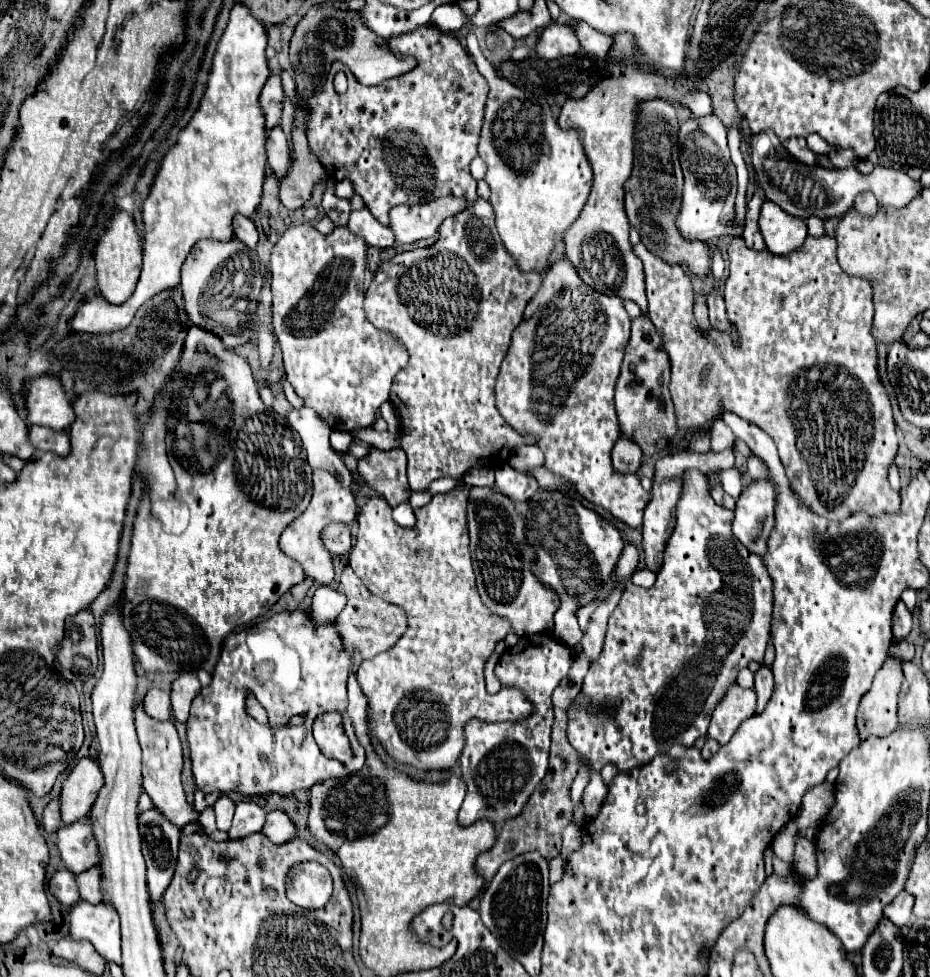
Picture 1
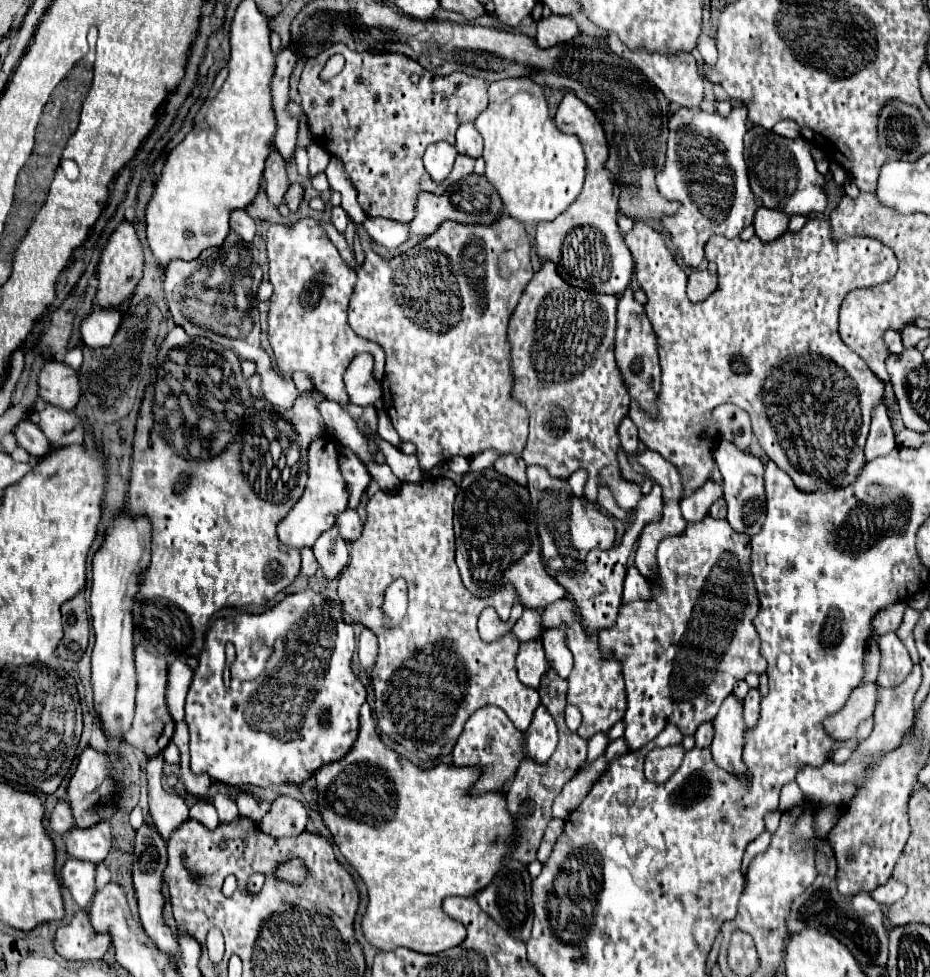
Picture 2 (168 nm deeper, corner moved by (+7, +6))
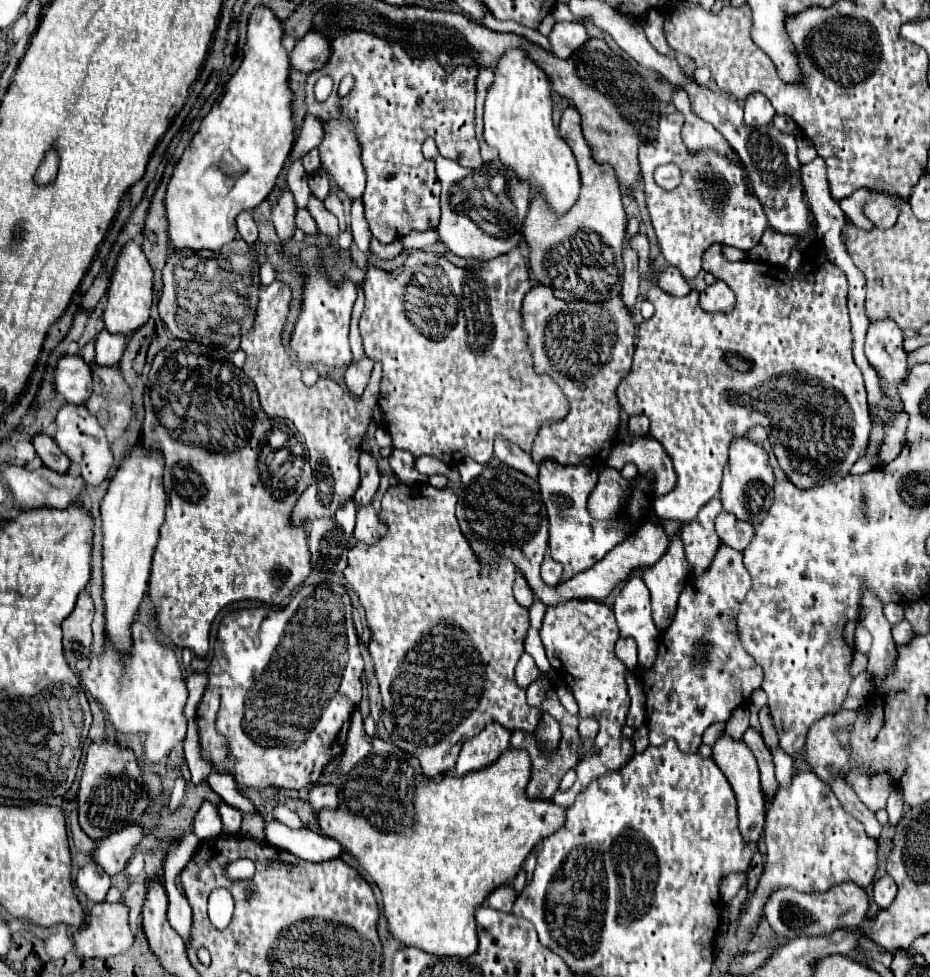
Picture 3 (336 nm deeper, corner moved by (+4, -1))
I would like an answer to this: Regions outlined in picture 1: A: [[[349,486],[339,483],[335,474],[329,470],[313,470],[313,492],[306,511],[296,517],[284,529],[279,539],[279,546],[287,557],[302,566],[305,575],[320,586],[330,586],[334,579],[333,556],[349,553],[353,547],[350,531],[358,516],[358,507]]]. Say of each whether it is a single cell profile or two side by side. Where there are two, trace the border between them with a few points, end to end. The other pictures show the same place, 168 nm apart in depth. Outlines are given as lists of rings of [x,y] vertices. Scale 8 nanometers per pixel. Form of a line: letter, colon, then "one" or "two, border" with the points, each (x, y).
A: two, border (350, 525), (342, 521), (333, 521), (322, 530), (322, 542), (333, 555)

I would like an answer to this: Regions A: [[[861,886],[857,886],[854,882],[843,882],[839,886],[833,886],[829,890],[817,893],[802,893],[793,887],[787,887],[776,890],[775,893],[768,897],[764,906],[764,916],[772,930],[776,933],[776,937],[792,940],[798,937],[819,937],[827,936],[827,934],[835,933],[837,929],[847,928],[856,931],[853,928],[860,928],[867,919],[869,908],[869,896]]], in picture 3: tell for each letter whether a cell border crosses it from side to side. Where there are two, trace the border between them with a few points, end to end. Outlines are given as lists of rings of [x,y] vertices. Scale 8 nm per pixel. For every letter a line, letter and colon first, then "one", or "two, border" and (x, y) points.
A: one

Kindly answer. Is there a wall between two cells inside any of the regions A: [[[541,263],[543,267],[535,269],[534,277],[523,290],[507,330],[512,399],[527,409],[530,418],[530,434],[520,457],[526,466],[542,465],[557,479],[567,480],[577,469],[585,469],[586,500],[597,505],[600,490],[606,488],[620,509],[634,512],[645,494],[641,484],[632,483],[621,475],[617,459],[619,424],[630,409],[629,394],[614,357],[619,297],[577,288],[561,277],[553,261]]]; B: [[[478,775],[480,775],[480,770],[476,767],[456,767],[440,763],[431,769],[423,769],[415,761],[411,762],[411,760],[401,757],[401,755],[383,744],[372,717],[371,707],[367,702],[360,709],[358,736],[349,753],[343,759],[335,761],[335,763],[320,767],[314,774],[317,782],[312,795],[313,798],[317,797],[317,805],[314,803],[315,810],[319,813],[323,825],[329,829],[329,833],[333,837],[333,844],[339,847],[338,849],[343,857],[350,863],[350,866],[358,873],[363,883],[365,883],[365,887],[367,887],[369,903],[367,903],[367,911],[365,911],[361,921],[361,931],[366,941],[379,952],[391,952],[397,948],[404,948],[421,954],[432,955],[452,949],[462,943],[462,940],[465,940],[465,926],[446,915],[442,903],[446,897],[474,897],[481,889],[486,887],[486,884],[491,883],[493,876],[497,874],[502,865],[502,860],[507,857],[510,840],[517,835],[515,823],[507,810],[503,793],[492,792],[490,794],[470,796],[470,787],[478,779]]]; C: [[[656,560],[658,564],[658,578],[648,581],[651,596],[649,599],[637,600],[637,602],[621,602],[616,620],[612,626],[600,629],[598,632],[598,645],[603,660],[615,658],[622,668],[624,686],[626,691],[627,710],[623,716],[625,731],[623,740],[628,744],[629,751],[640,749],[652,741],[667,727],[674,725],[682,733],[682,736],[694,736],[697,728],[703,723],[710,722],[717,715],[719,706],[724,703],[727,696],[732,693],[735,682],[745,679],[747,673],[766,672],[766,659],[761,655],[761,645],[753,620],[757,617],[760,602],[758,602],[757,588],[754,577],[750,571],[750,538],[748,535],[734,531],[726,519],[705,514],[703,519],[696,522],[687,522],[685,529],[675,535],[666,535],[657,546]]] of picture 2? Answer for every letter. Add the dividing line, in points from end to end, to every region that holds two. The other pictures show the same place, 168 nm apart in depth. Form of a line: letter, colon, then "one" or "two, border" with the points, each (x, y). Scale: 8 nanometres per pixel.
A: one
B: one
C: one

